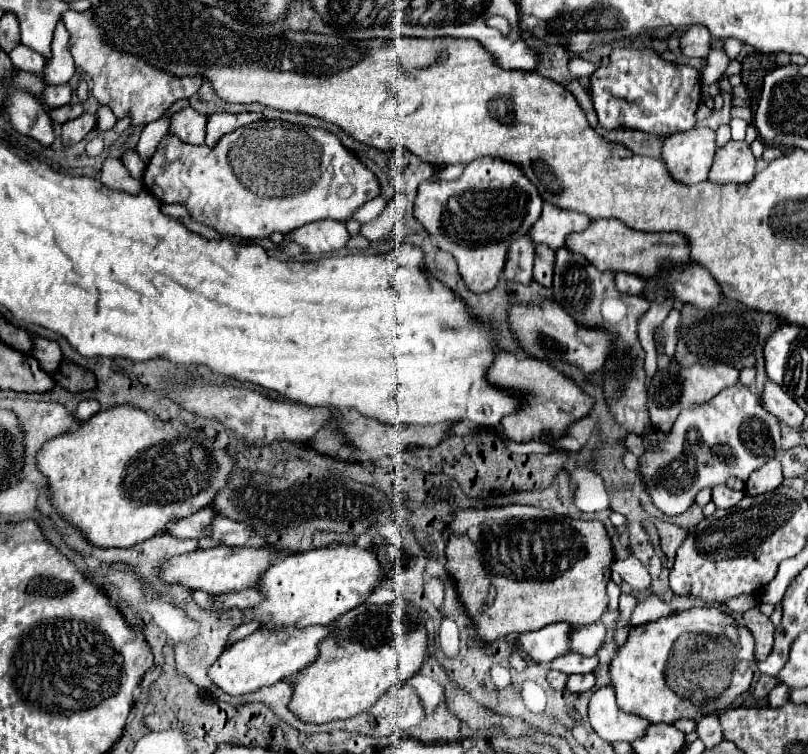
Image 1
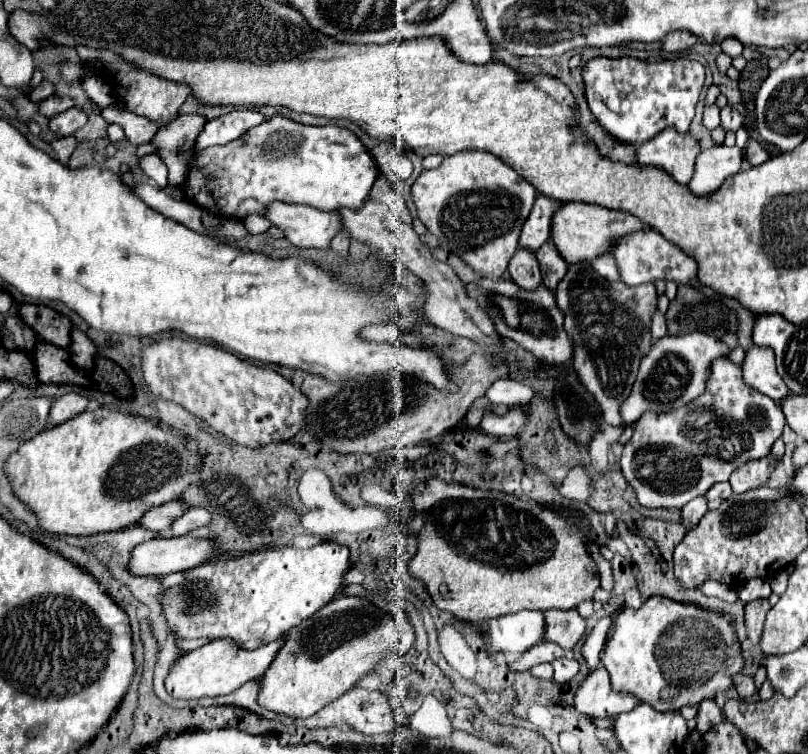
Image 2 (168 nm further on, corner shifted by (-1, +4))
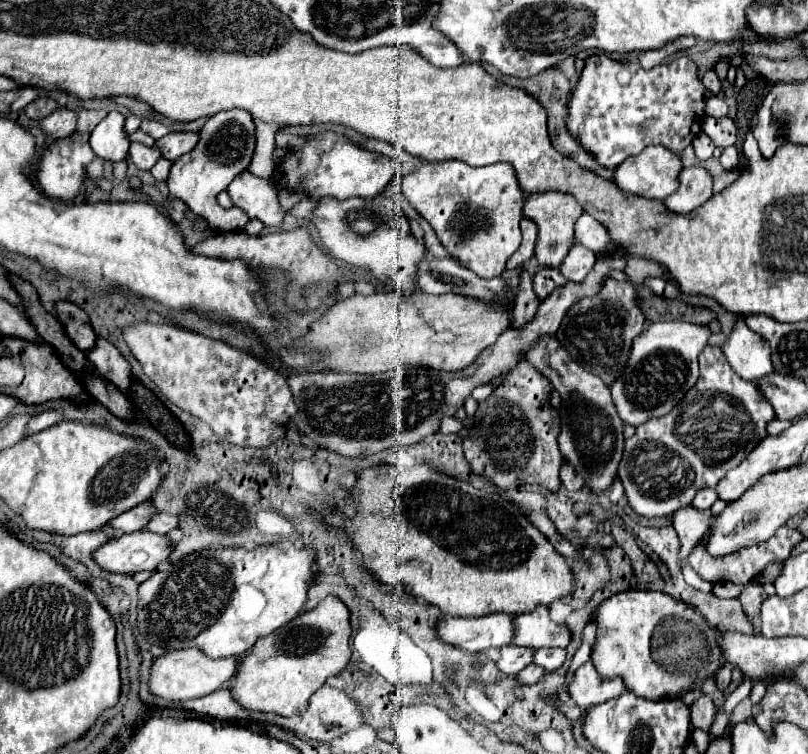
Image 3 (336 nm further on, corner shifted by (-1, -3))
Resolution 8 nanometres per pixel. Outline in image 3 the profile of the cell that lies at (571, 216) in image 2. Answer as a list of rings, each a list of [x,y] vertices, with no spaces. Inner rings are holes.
[[[546,192],[546,194],[528,194],[524,202],[524,216],[538,224],[538,246],[536,258],[540,266],[560,268],[566,254],[574,246],[574,224],[584,214],[582,206],[570,194],[562,192]]]

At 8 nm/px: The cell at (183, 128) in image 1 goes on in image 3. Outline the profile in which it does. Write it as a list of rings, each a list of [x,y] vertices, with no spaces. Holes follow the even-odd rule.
[[[170,132],[164,138],[156,140],[156,148],[162,152],[162,156],[170,162],[176,162],[180,156],[192,152],[198,144],[196,132]]]

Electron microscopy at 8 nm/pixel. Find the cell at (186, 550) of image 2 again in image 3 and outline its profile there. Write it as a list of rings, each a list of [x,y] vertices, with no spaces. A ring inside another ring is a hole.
[[[152,532],[122,534],[112,538],[98,554],[94,554],[98,566],[116,574],[136,574],[142,570],[154,572],[158,564],[166,562],[174,544],[168,536]]]

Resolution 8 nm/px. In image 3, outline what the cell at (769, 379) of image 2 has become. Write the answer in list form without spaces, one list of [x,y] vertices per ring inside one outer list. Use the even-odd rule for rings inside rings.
[[[740,320],[734,328],[734,332],[730,334],[730,338],[726,340],[726,344],[722,346],[722,352],[726,354],[730,366],[734,368],[734,372],[742,378],[748,380],[752,384],[760,384],[760,380],[768,374],[774,372],[772,362],[770,362],[770,346],[768,342],[754,334],[744,320]]]

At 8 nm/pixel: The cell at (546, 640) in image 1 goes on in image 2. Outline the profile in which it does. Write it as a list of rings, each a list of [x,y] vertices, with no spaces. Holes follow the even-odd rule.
[[[518,611],[490,619],[484,633],[488,651],[522,653],[540,643],[544,635],[544,619],[540,611]]]

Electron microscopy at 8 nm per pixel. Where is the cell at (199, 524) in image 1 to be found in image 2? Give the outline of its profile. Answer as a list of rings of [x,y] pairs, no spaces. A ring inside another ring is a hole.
[[[170,501],[170,503],[164,503],[160,507],[154,507],[150,511],[146,511],[146,515],[142,515],[142,519],[138,521],[138,525],[146,527],[148,531],[156,531],[156,533],[162,533],[166,531],[174,519],[178,519],[178,515],[182,515],[188,507],[180,501]]]

